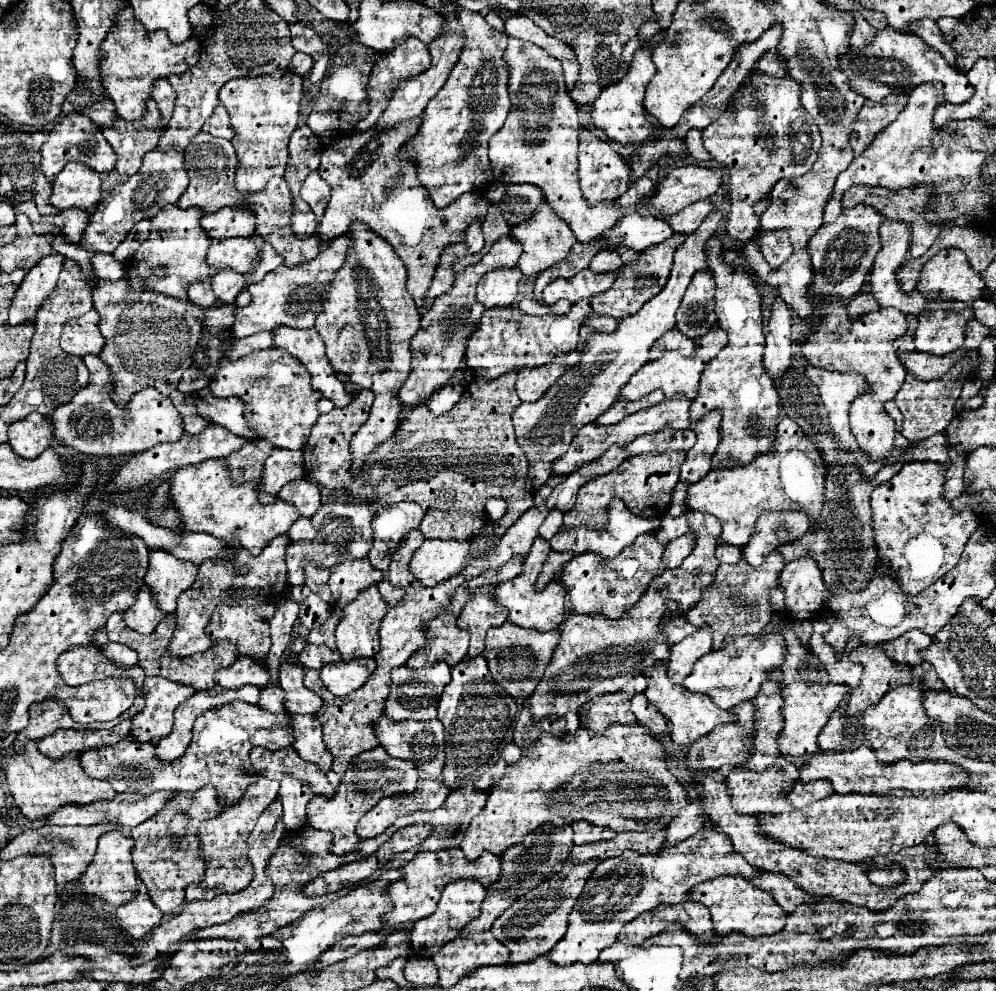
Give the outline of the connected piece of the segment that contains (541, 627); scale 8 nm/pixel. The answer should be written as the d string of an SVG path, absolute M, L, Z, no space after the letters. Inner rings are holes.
M538 537L534 541L534 545L532 545L532 551L530 551L526 563L522 565L522 573L494 589L494 599L510 611L508 619L514 621L520 627L532 627L532 629L538 629L538 631L550 631L550 629L556 629L564 621L564 613L566 613L566 607L564 607L566 589L564 589L564 585L558 583L558 581L550 581L544 589L536 589L538 575L542 571L542 565L544 565L546 557L550 555L550 551L552 551L550 543L546 539L542 539L542 537Z

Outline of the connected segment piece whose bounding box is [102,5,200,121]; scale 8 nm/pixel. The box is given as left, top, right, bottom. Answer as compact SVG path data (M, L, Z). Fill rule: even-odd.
M126 5L126 9L118 13L114 29L104 39L102 49L102 85L108 97L116 103L118 117L124 121L138 121L146 113L146 101L152 95L154 81L186 73L186 69L198 63L200 45L196 39L190 39L182 45L174 45L162 31L146 33L144 27L134 19L130 5Z

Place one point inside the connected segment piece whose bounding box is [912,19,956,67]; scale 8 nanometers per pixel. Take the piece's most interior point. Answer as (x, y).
(926, 29)

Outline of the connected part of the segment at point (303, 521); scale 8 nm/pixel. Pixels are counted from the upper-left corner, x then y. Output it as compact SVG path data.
M299 517L290 527L290 539L292 541L300 541L300 539L314 539L317 535L316 528L313 526L311 519L307 517Z

